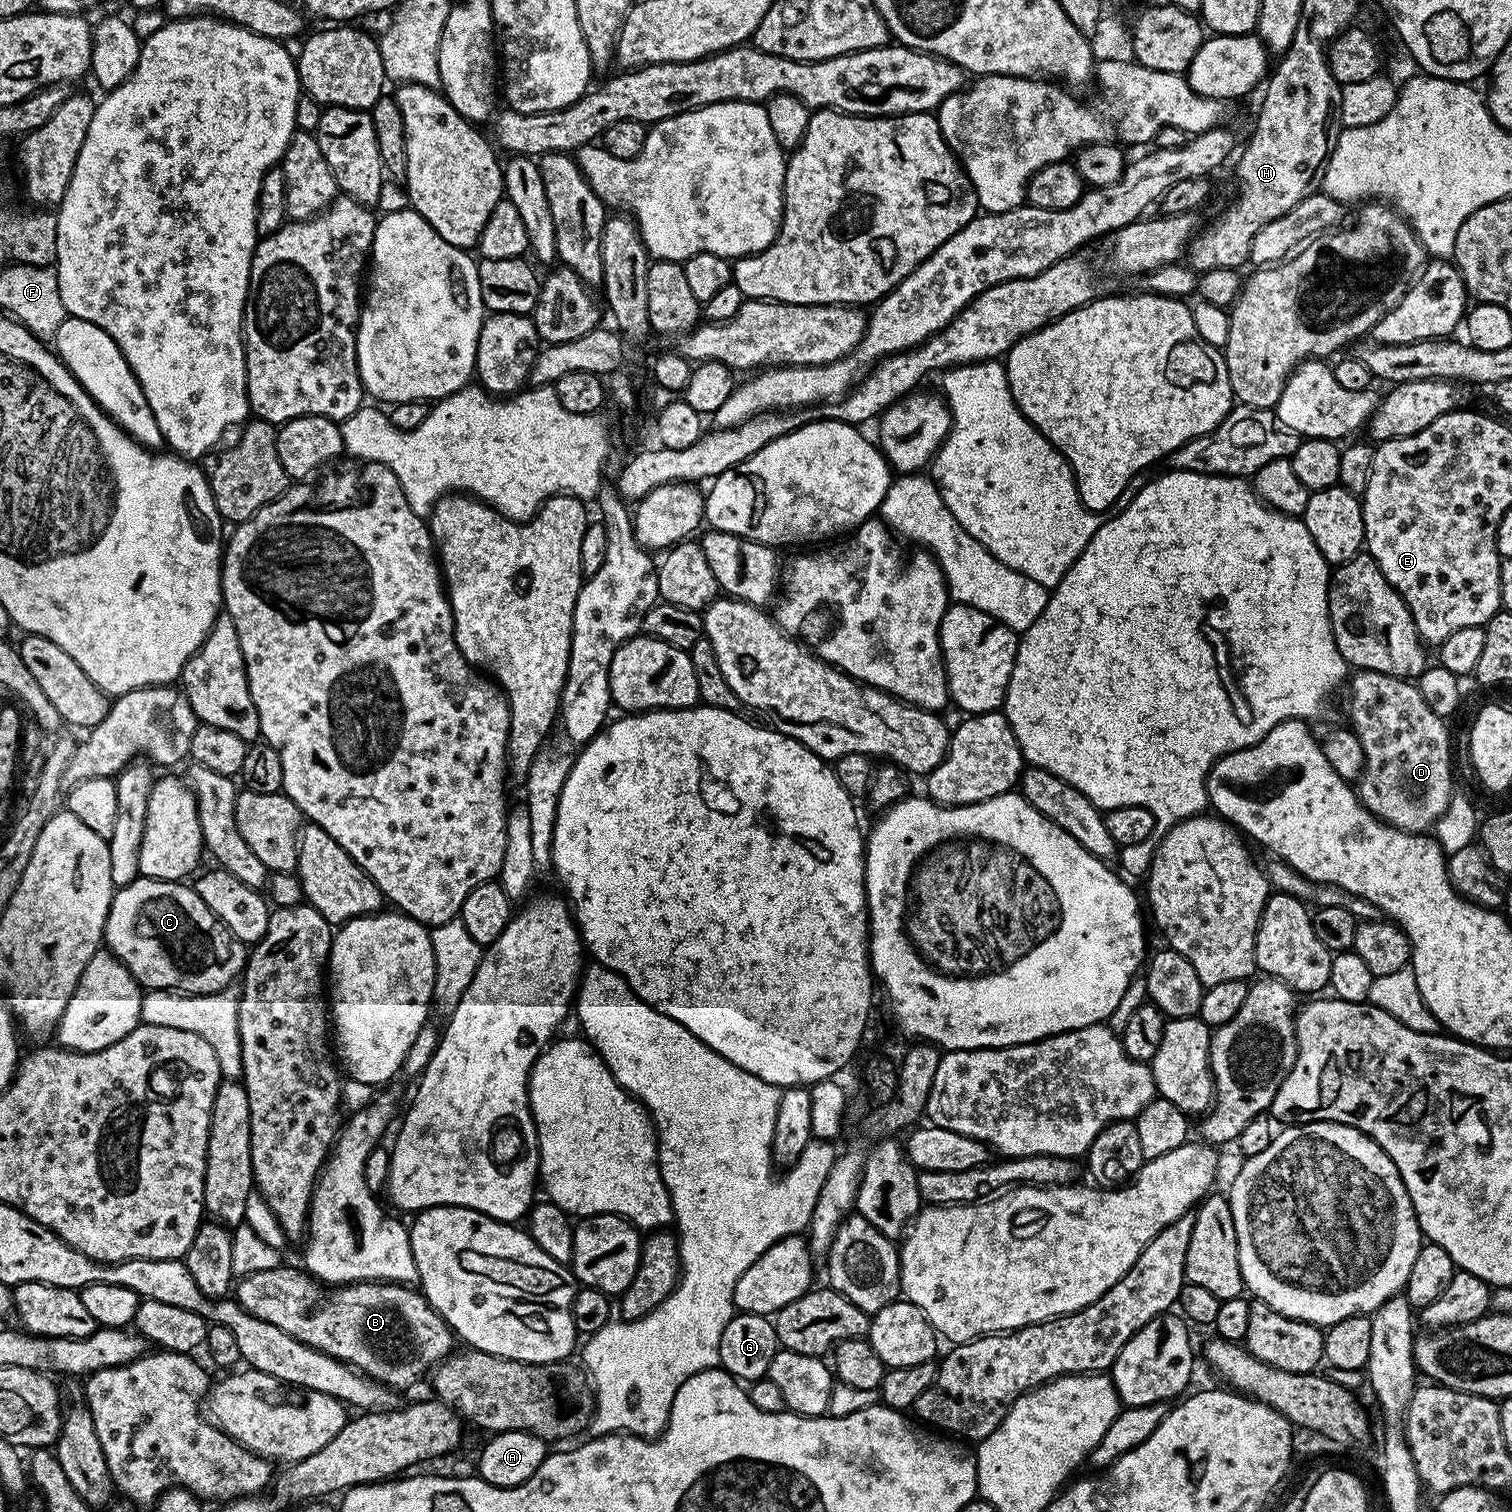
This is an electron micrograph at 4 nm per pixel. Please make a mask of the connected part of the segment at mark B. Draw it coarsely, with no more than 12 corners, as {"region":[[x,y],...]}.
{"region":[[241,1276],[254,1318],[393,1390],[452,1355],[406,1284]]}

